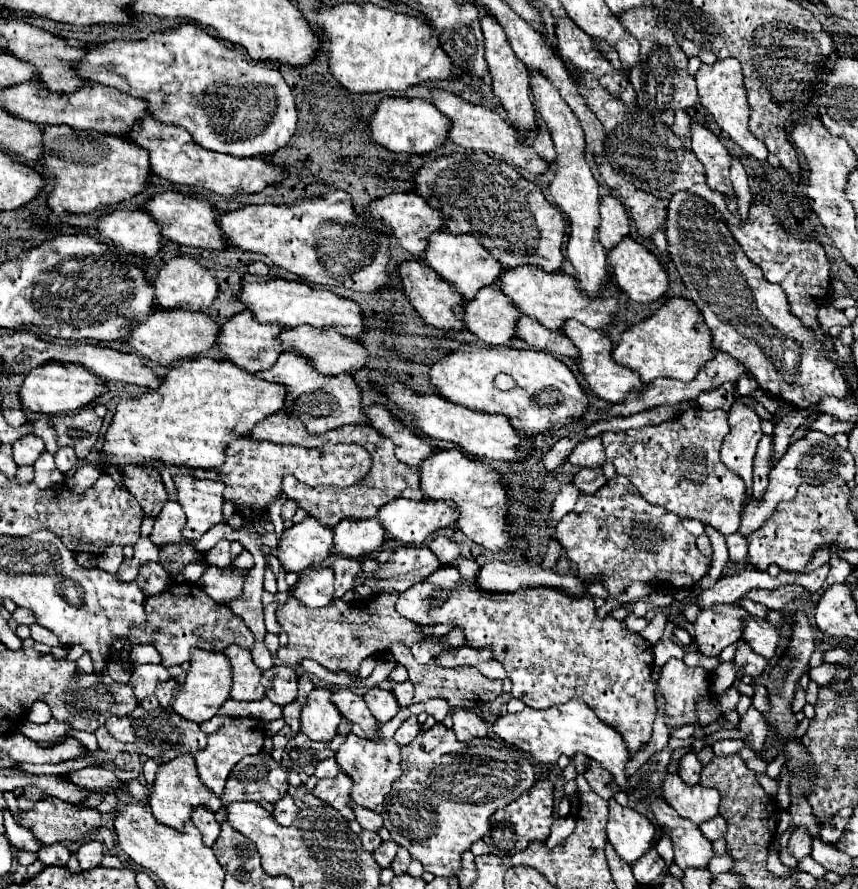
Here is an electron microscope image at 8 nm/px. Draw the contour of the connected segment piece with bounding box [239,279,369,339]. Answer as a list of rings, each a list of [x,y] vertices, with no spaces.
[[[271,279],[263,283],[247,283],[239,295],[239,301],[257,315],[261,323],[279,323],[283,327],[297,327],[297,325],[313,325],[313,327],[333,327],[347,337],[357,339],[361,333],[369,329],[363,319],[361,307],[347,299],[339,297],[331,291],[313,289],[299,281],[285,281],[285,279]]]

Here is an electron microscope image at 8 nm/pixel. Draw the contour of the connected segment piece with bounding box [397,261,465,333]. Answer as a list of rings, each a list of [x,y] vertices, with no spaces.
[[[405,261],[399,265],[399,281],[411,301],[411,305],[417,309],[417,313],[423,317],[427,325],[433,325],[435,329],[443,329],[449,333],[459,333],[465,329],[465,323],[457,319],[455,307],[461,307],[465,299],[459,295],[459,291],[453,289],[453,285],[445,283],[439,273],[435,273],[431,267],[427,267],[423,261]]]

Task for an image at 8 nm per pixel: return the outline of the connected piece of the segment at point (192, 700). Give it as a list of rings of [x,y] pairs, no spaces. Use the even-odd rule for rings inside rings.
[[[193,649],[191,651],[191,667],[187,671],[183,687],[179,689],[179,693],[173,701],[173,711],[177,711],[177,715],[181,715],[193,723],[203,723],[219,711],[223,701],[229,697],[229,691],[231,691],[231,663],[229,663],[229,659],[223,653]]]

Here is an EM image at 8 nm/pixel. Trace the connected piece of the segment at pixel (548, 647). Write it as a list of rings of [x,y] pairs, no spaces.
[[[461,579],[461,583],[449,591],[443,603],[431,609],[433,623],[445,623],[459,627],[465,635],[465,645],[471,649],[491,647],[493,659],[499,661],[507,677],[513,683],[513,697],[521,699],[531,709],[547,709],[553,705],[567,703],[573,697],[583,699],[603,723],[617,729],[633,757],[641,745],[651,739],[653,721],[657,715],[655,705],[655,685],[651,683],[653,673],[653,651],[651,643],[641,635],[627,629],[623,621],[615,621],[613,615],[597,619],[597,609],[591,595],[569,597],[563,591],[537,587],[519,589],[513,593],[491,593],[479,589],[477,581]]]

